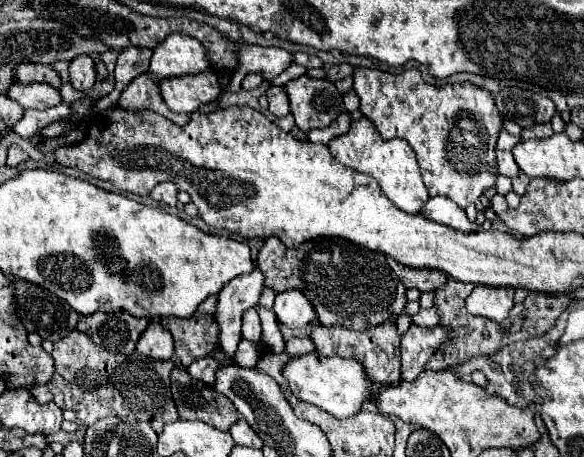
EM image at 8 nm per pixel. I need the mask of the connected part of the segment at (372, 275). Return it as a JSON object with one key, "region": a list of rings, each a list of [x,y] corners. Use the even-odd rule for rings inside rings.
{"region":[[[268,237],[256,259],[266,275],[266,285],[278,293],[286,289],[300,289],[318,313],[318,321],[326,327],[346,327],[366,331],[384,321],[396,321],[404,311],[406,287],[402,283],[392,291],[392,277],[382,279],[382,263],[376,251],[356,247],[344,239],[310,239],[302,245],[288,249],[280,239]]]}

